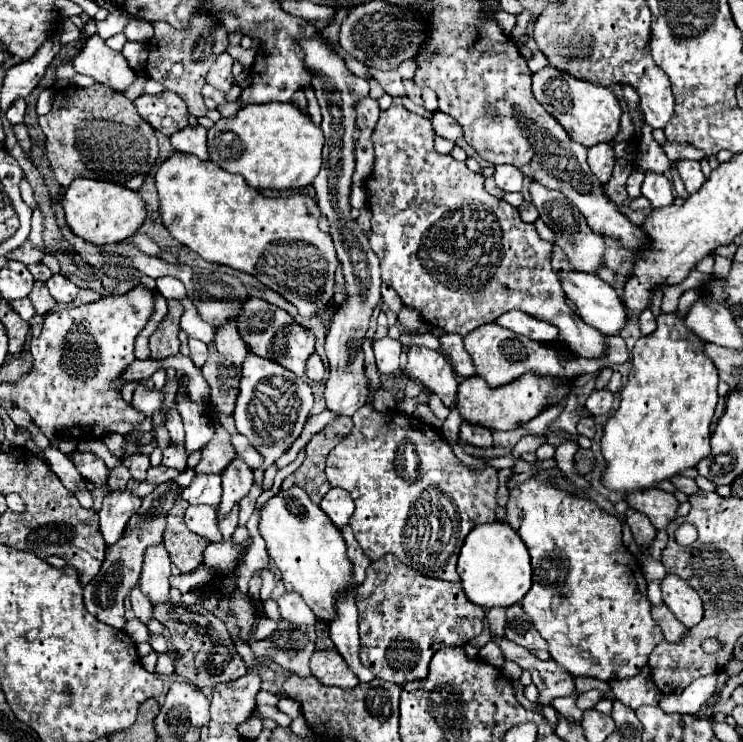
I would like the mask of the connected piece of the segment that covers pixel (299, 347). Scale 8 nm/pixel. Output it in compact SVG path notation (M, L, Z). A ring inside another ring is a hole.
M250 296L244 300L242 314L238 314L236 324L238 324L240 336L246 342L246 346L250 348L250 352L254 352L256 356L274 360L276 364L288 368L296 376L304 376L306 360L314 352L314 334L310 330L302 328L300 324L296 324L290 314L286 314L278 306L272 306L260 298Z

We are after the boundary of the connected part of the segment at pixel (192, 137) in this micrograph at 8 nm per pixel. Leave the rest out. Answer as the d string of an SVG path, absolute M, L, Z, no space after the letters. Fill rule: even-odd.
M186 126L186 128L178 130L170 140L172 140L176 152L194 154L200 160L208 160L206 128L204 126Z

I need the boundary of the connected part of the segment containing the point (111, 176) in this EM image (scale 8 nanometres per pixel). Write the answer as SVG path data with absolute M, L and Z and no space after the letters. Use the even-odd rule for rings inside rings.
M102 84L90 88L66 86L56 92L52 110L38 118L38 124L46 138L46 156L60 186L70 186L78 176L116 182L132 190L140 190L146 174L158 158L158 142L154 128L142 116L134 104Z

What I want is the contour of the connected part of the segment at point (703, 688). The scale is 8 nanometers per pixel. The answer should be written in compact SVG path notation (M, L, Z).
M710 674L710 676L698 678L680 696L676 696L676 694L664 694L658 706L664 712L696 714L706 704L706 700L712 696L712 692L716 688L716 678L718 678L718 674Z

